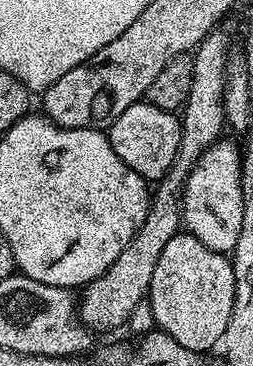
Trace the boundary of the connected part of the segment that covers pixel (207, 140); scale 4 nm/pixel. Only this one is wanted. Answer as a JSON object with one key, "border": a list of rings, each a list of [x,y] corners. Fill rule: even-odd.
{"border":[[[216,29],[208,33],[193,52],[193,85],[189,85],[189,97],[181,108],[183,128],[181,129],[181,145],[177,149],[177,157],[166,175],[158,180],[156,187],[159,188],[154,188],[149,213],[145,217],[141,229],[137,229],[133,241],[129,241],[129,245],[125,245],[125,249],[121,249],[121,254],[117,257],[117,261],[113,261],[113,265],[109,265],[106,273],[82,288],[81,294],[78,296],[79,319],[92,332],[115,331],[118,327],[123,327],[130,321],[131,314],[139,306],[144,306],[147,290],[153,281],[153,269],[157,269],[157,260],[160,259],[165,245],[169,245],[171,238],[180,234],[183,222],[183,184],[187,181],[187,175],[191,172],[191,166],[201,158],[204,149],[215,144],[225,131],[223,88],[227,85],[227,54],[232,50],[233,43],[231,43],[230,37],[223,32],[223,29]]]}

